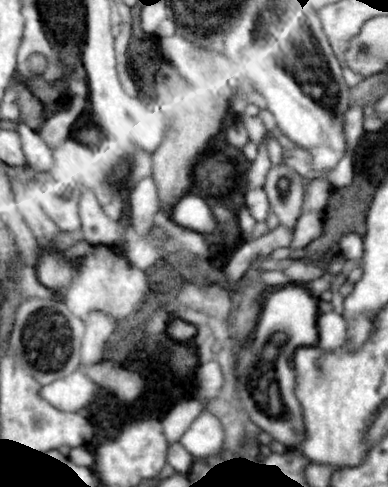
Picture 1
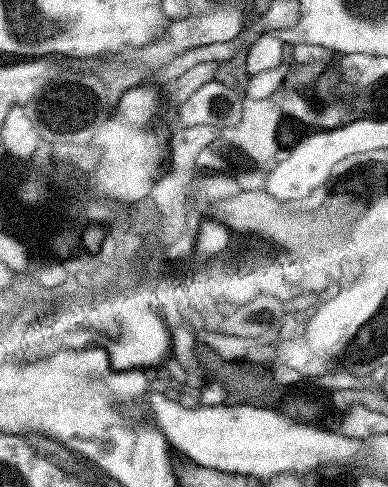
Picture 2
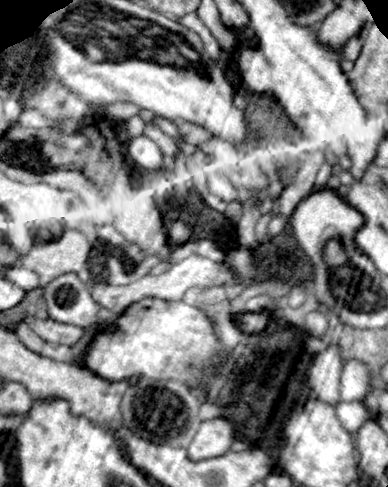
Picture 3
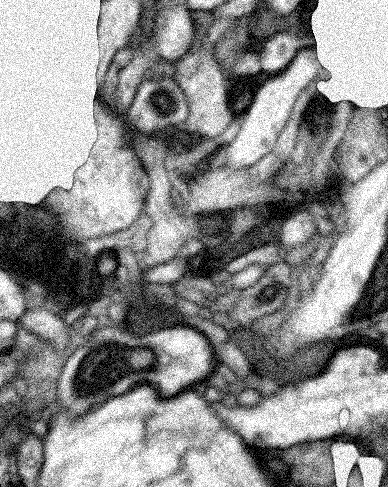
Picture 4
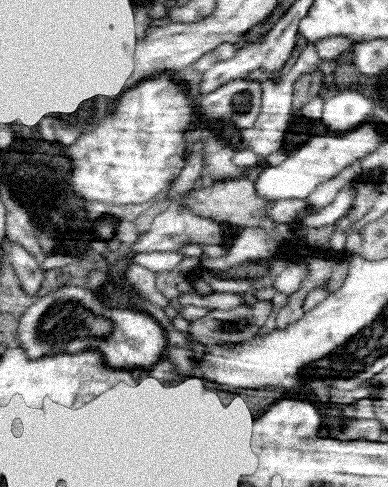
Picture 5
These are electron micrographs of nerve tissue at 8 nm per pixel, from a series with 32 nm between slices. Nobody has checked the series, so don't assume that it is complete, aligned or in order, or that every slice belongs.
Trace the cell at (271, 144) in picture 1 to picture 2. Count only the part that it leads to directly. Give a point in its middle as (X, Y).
(302, 302)

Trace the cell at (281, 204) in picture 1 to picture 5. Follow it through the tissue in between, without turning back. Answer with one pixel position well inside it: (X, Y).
(223, 327)

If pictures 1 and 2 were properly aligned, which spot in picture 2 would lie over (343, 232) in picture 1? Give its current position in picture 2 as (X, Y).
(226, 383)

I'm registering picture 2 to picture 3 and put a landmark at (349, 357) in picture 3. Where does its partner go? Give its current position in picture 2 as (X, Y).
(9, 281)

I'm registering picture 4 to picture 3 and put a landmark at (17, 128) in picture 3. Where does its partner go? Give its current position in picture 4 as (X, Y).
(348, 108)

